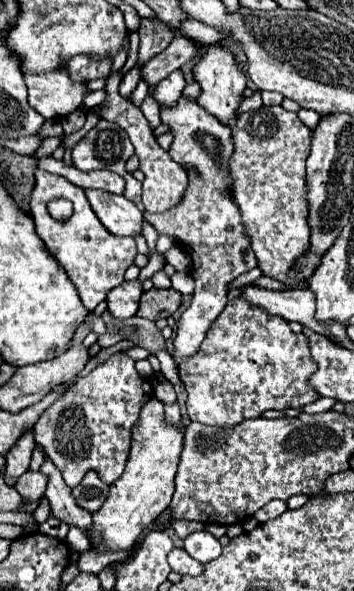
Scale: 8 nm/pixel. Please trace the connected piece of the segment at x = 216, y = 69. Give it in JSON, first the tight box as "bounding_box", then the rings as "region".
{"bounding_box":[194,47,246,125],"region":[[[210,47],[210,51],[206,51],[202,61],[194,67],[194,79],[202,87],[198,105],[204,107],[210,115],[214,115],[220,123],[228,125],[238,115],[238,107],[244,101],[244,89],[246,89],[246,75],[238,69],[234,55],[226,49]]]}

